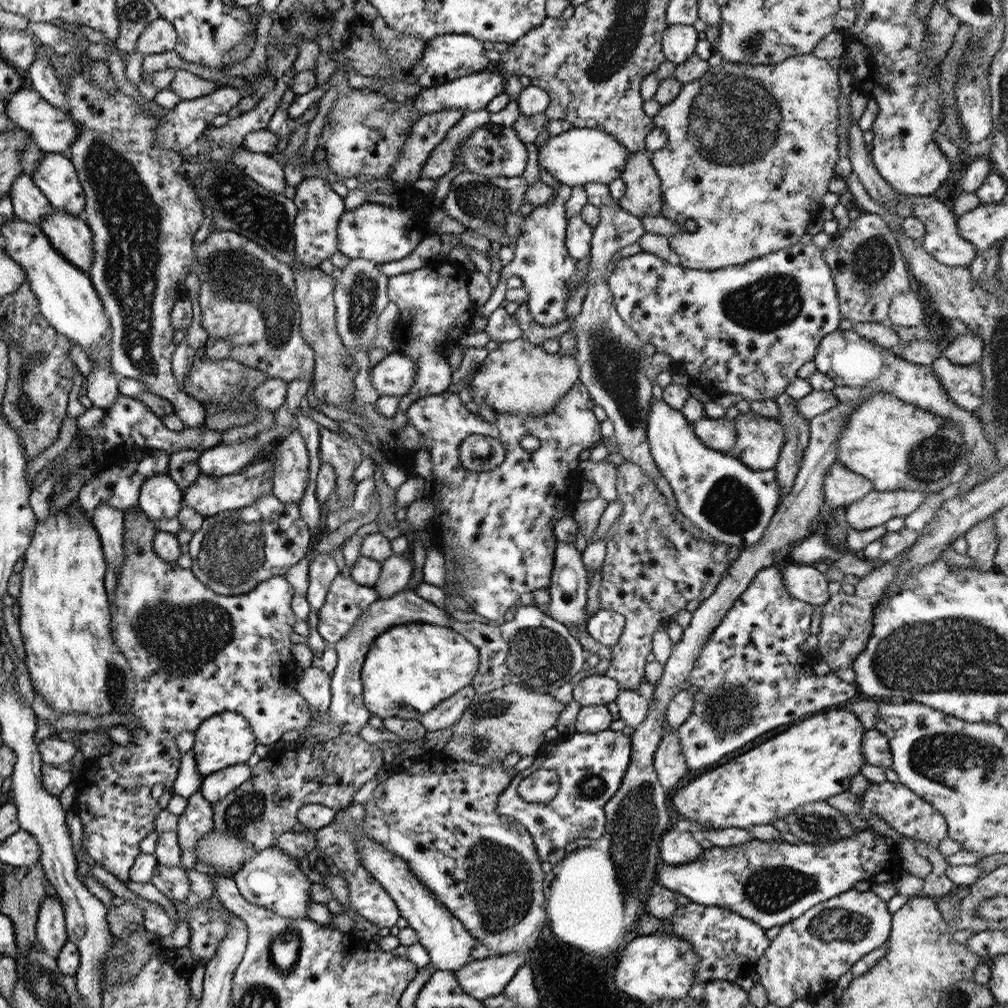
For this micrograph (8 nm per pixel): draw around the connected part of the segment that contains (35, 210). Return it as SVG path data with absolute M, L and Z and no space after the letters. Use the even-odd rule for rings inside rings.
M23 172L17 175L9 187L9 196L12 205L12 214L27 222L38 226L41 218L46 218L53 207L43 196L43 193L35 186L33 179Z

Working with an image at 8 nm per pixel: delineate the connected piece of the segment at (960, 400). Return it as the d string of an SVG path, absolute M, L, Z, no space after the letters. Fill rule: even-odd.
M944 357L937 358L932 364L933 373L943 385L947 397L966 411L975 411L983 402L983 373L979 364L958 366Z

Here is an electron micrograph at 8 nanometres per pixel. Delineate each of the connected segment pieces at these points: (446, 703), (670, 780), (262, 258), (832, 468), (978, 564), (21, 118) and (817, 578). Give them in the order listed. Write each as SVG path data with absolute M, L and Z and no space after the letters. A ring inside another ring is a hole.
M470 685L465 686L446 700L439 702L437 707L433 707L430 712L423 714L423 717L417 720L426 733L453 726L459 721L474 696L475 689Z
M670 730L669 735L659 740L652 759L652 768L659 784L670 793L684 781L683 776L687 770L678 744L676 730Z
M231 231L212 232L203 242L192 244L192 262L190 274L197 276L199 281L200 324L209 339L226 341L230 347L230 360L260 369L266 376L281 378L287 383L305 378L311 389L314 353L299 331L300 312L294 297L292 270L287 264L278 262L255 242Z
M837 462L827 467L823 475L823 495L825 505L845 508L873 490L873 484L867 478L851 472Z
M993 514L987 516L985 520L973 524L965 534L967 550L965 552L967 558L973 560L970 568L977 572L989 572L994 568L994 552L997 546L997 534L995 534L995 522L993 522Z
M19 88L9 98L5 99L5 115L22 130L27 130L32 135L33 142L43 153L65 152L73 144L73 140L79 136L79 127L71 119L68 111L59 109L45 102L37 92L29 88Z
M788 562L782 576L784 587L793 598L816 606L828 600L827 580L812 564Z

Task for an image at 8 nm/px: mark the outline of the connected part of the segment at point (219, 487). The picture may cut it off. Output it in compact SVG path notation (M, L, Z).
M269 460L255 462L245 469L239 470L233 474L225 476L211 477L205 474L199 474L195 480L187 486L182 494L183 509L190 509L197 512L203 519L207 516L213 516L217 512L232 511L243 508L255 501L261 496L268 496L273 483L273 463Z

